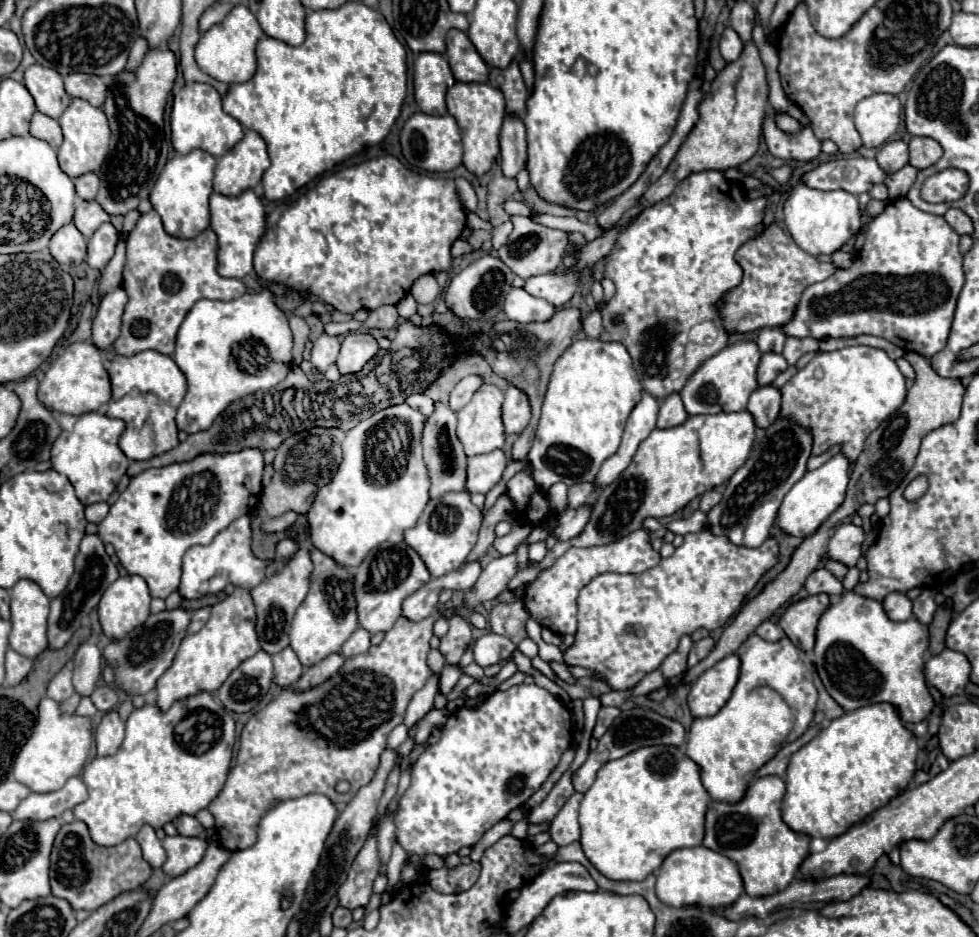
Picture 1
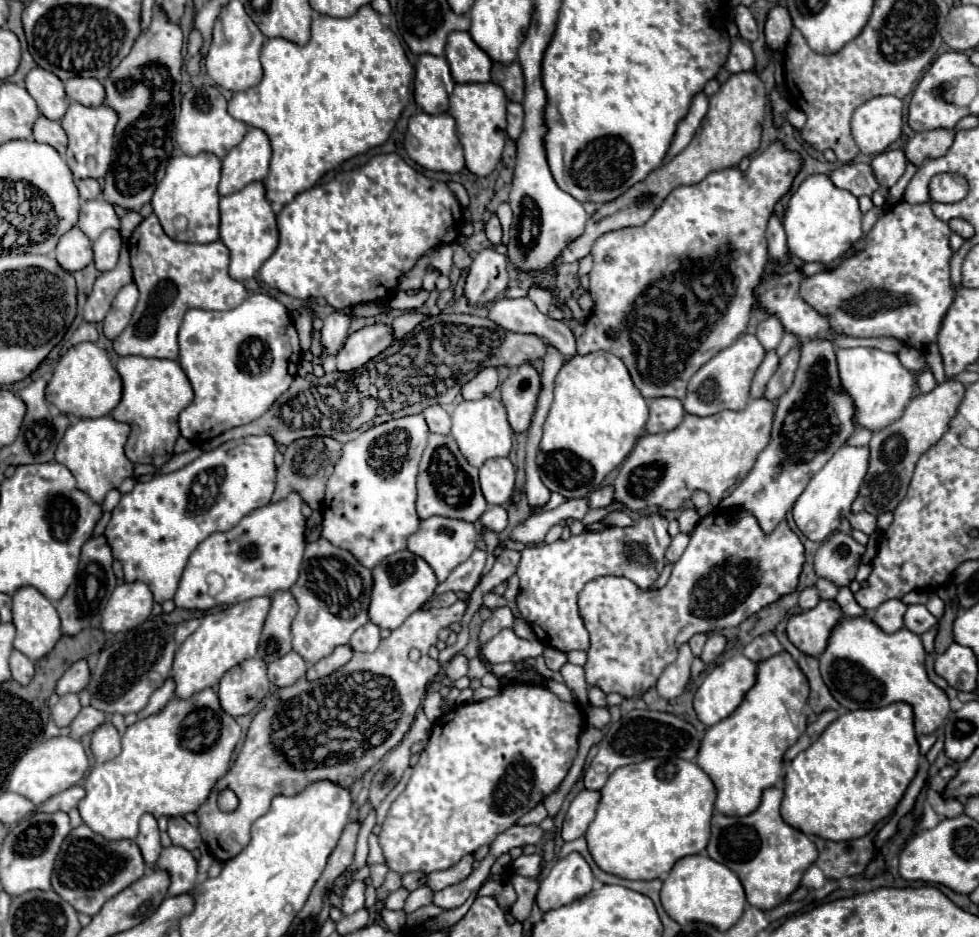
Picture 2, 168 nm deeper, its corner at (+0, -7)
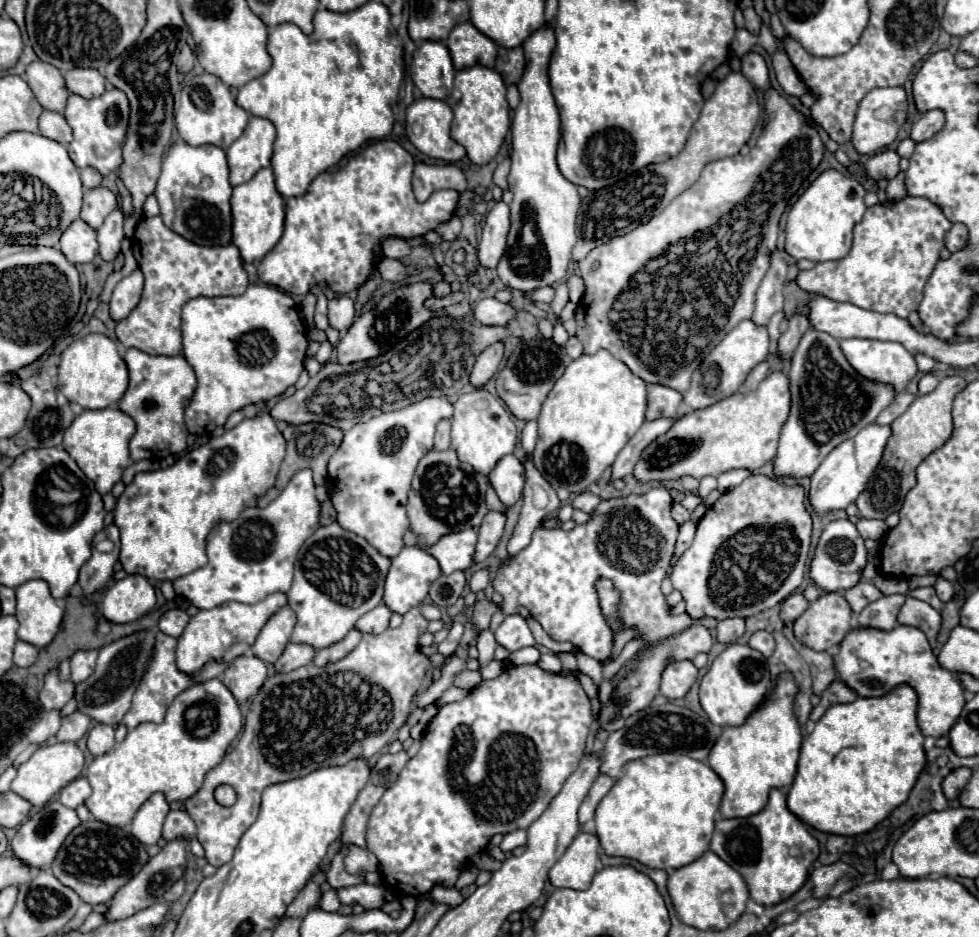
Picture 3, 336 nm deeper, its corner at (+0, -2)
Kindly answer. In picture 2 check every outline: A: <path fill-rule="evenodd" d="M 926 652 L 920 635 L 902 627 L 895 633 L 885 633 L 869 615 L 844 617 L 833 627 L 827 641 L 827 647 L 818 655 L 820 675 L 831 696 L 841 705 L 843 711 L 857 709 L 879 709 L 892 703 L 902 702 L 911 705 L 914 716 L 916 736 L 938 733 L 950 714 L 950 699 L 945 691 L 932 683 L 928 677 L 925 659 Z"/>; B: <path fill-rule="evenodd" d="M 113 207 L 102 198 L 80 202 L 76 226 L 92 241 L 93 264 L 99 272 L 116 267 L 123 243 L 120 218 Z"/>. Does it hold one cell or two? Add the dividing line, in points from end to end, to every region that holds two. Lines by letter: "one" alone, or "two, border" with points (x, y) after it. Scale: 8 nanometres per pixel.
A: one
B: two, border (119, 232), (114, 228), (106, 228), (92, 242)

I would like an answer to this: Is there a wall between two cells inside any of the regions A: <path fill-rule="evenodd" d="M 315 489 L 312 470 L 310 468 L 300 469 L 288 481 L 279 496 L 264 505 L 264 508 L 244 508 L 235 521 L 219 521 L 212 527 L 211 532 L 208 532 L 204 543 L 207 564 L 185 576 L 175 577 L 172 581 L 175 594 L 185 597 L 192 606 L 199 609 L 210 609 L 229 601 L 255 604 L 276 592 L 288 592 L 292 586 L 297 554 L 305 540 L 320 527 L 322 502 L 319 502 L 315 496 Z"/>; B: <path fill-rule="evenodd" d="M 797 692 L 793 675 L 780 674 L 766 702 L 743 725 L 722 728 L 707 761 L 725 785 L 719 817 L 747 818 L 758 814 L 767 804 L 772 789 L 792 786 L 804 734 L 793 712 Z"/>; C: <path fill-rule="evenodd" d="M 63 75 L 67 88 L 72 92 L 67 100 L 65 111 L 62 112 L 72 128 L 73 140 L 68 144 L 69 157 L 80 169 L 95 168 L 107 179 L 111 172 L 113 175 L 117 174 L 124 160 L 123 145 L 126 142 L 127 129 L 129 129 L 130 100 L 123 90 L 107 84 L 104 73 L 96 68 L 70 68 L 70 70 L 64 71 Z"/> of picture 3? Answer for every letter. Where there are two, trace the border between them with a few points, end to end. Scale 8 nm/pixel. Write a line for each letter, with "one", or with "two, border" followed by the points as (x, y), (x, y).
A: one
B: one
C: two, border (107, 84), (104, 91), (94, 97), (88, 98), (71, 93)

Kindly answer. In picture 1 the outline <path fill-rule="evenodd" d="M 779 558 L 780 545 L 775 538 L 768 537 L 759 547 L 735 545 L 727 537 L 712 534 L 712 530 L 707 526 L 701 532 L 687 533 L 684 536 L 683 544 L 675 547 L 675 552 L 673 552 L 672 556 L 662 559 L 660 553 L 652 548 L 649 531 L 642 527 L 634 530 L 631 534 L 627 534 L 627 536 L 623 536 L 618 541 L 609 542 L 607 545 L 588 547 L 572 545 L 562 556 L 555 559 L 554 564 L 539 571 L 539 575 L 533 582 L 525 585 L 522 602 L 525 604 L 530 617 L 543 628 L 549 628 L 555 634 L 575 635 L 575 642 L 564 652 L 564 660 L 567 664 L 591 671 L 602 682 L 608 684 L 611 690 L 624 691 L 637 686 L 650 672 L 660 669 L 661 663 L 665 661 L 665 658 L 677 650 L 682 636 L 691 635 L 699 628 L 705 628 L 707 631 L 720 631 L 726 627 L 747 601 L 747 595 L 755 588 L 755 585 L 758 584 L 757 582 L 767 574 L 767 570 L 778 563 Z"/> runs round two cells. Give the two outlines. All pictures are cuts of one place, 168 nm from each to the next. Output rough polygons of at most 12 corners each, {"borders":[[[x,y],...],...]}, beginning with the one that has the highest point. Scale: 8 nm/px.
{"borders":[[[687,533],[579,591],[571,666],[611,690],[720,631],[779,558]],[[644,527],[571,546],[525,585],[533,620],[576,634],[577,597],[595,576],[639,574],[662,558]]]}

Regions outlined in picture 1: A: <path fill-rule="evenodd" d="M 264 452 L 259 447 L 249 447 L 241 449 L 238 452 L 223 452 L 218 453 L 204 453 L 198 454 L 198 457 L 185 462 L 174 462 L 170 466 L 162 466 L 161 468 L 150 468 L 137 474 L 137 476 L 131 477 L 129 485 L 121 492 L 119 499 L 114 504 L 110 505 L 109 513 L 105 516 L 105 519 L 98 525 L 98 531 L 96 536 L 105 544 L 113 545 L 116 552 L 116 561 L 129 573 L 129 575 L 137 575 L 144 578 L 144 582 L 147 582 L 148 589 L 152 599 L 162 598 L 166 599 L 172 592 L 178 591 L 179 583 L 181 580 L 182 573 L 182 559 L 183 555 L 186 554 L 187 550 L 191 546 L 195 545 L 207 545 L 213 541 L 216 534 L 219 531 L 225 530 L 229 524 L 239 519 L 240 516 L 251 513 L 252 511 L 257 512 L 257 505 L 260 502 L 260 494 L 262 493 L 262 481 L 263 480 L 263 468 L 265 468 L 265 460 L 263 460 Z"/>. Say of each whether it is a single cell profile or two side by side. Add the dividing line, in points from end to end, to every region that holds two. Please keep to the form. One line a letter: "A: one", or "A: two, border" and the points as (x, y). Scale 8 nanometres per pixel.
A: one

